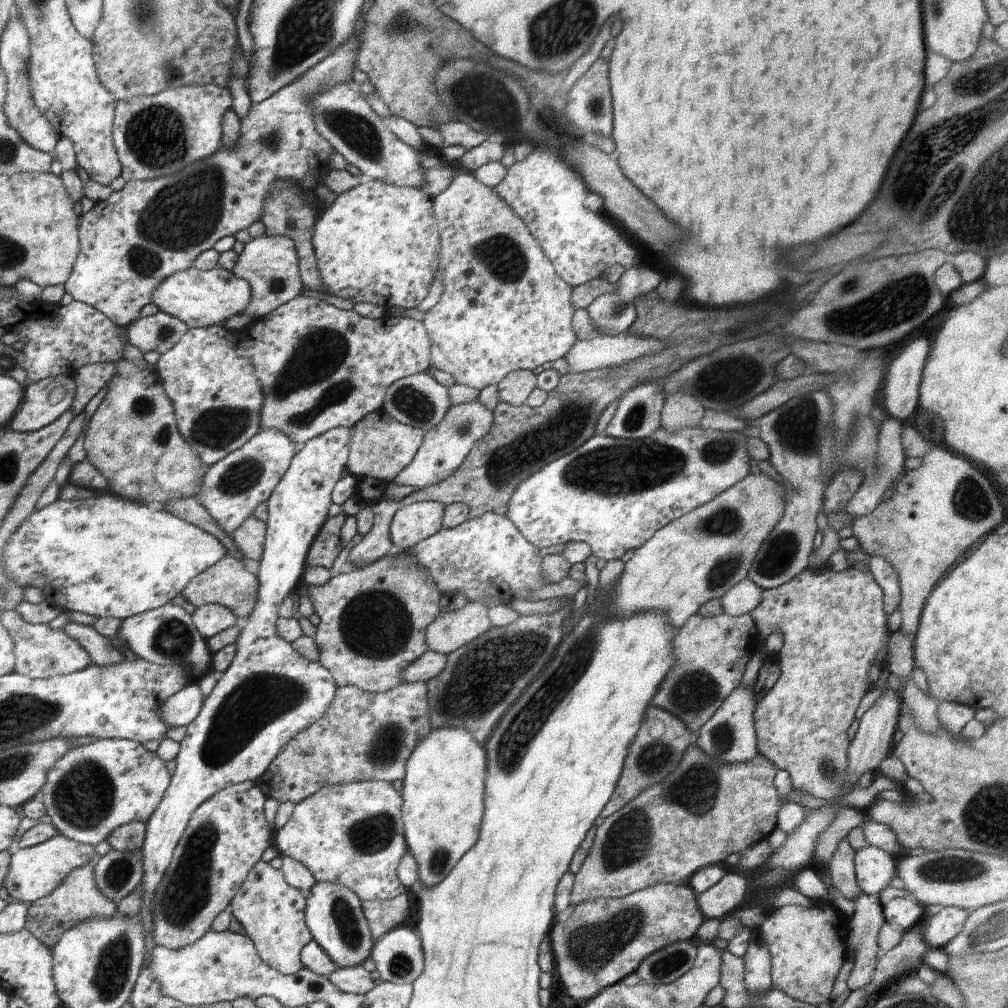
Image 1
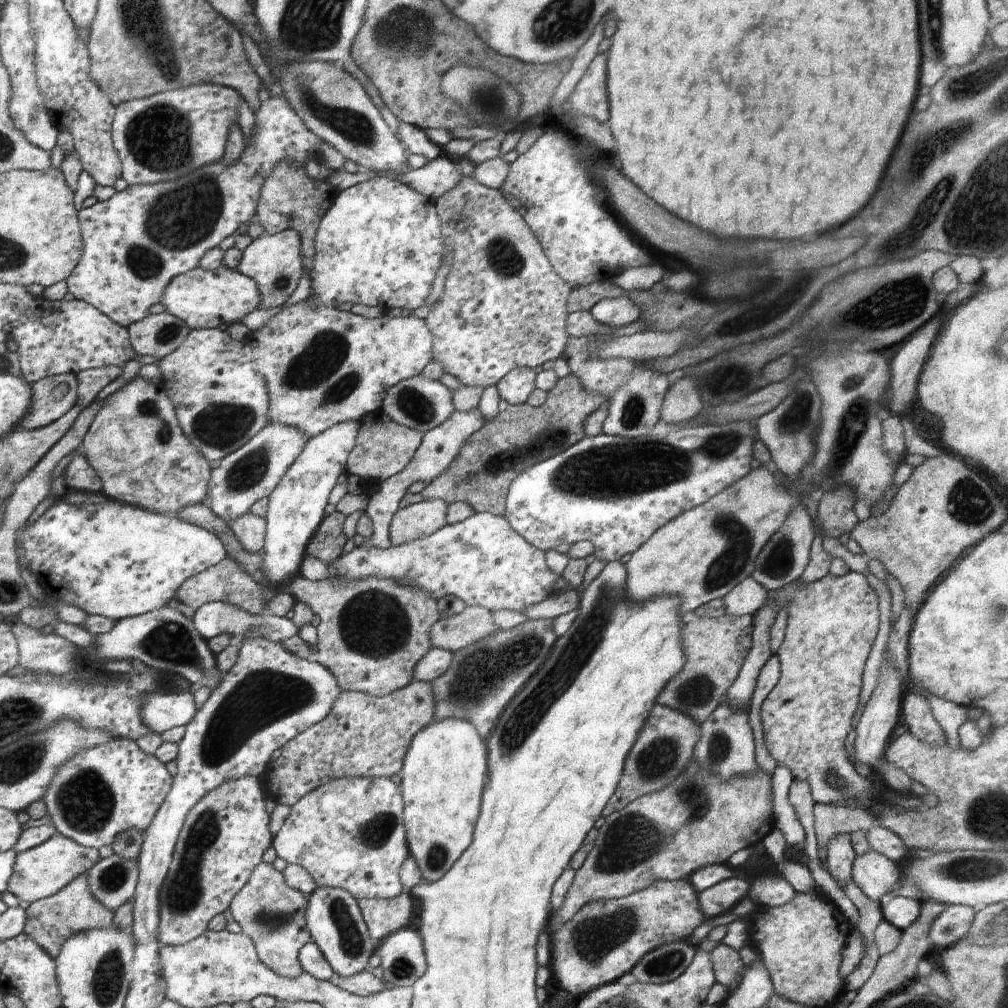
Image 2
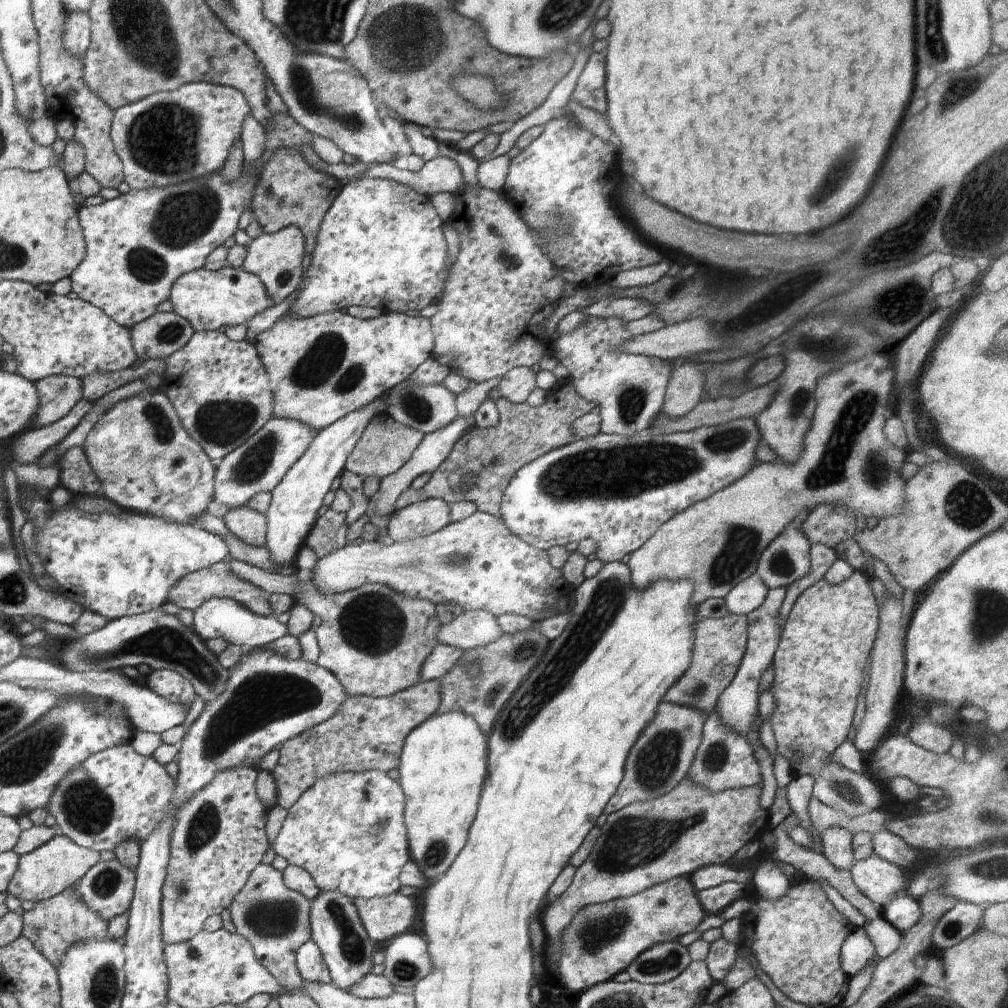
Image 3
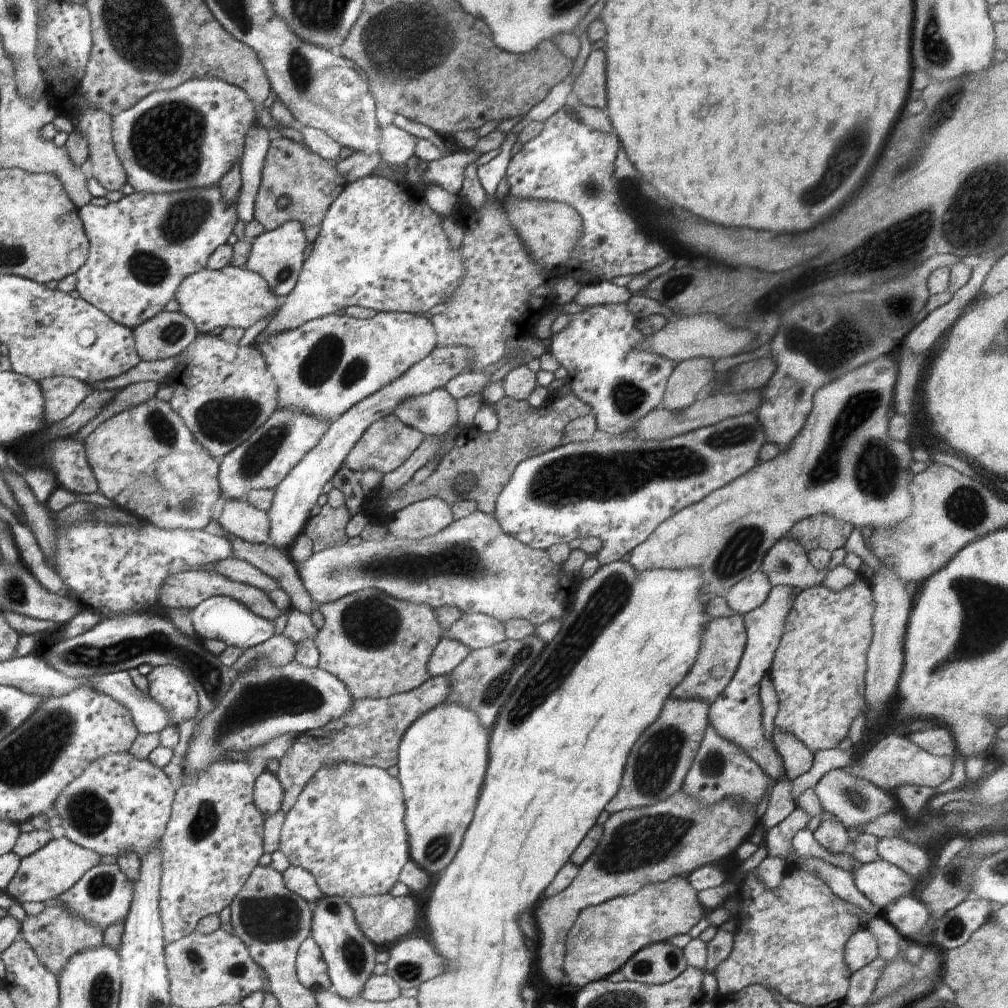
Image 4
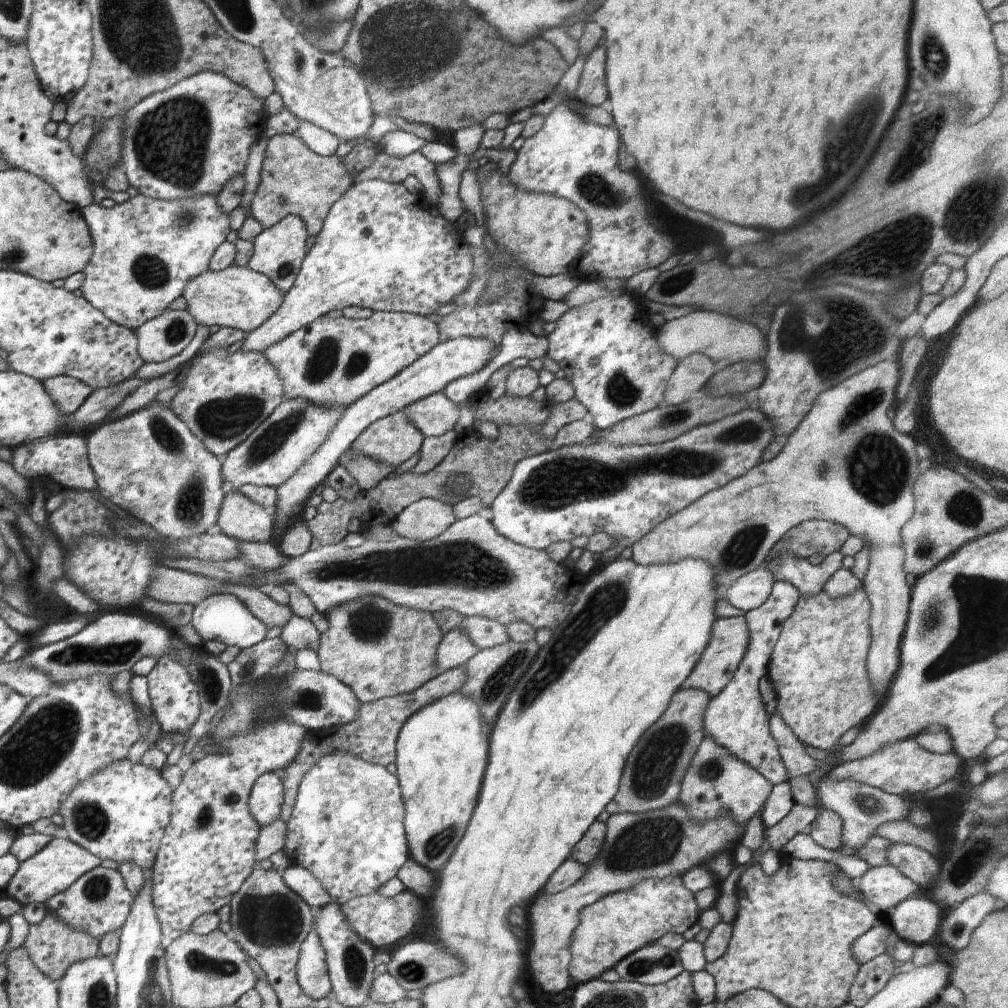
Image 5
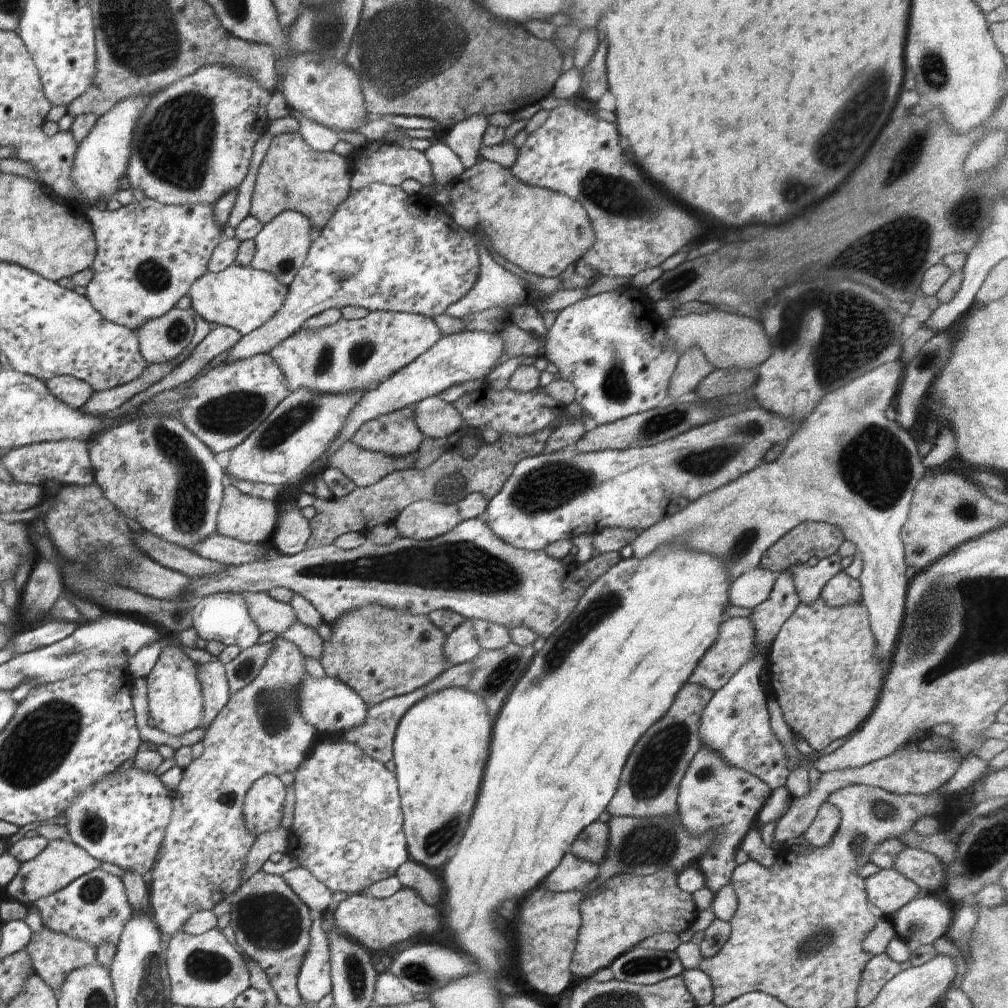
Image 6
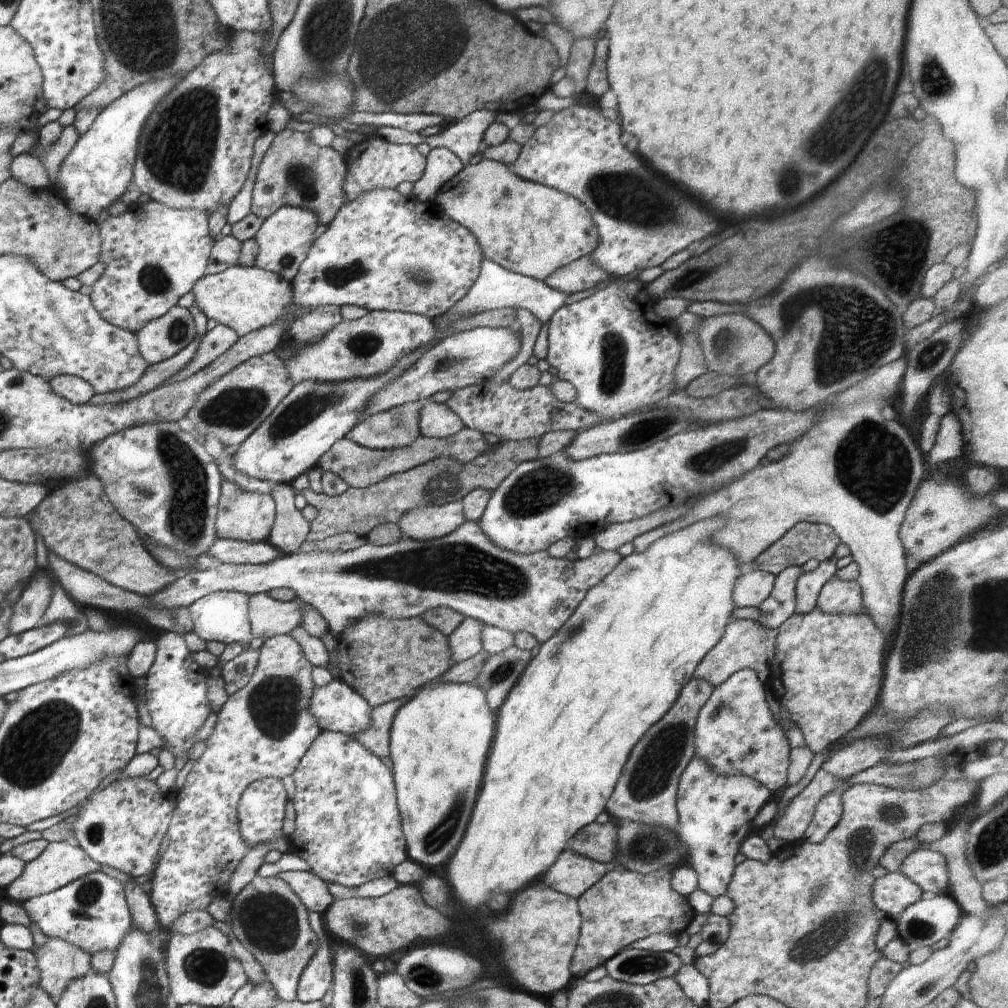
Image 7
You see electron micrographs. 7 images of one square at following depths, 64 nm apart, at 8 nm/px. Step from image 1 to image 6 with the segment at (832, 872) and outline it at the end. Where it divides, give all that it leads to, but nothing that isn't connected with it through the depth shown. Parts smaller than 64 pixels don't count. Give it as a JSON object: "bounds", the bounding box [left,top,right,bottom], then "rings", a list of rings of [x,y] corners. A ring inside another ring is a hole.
{"bounds":[803,800,840,848],"rings":[[[826,800],[820,806],[816,818],[814,818],[812,824],[806,829],[803,837],[811,846],[818,848],[828,846],[840,826],[840,822],[840,810]]]}

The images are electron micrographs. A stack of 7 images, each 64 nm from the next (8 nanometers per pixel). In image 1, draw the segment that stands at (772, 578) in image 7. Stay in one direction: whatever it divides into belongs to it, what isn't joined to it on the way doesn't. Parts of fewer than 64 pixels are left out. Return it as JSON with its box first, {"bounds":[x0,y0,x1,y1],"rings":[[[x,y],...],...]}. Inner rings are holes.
{"bounds":[721,578,763,617],"rings":[[[747,578],[735,584],[721,598],[722,608],[726,615],[733,617],[750,614],[762,600],[763,589]]]}

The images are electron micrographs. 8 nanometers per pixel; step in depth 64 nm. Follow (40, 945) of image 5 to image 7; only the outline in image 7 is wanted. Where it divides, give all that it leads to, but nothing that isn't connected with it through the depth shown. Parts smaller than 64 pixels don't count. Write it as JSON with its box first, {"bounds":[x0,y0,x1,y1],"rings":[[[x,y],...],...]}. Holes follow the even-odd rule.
{"bounds":[31,938,93,1002],"rings":[[[52,938],[42,948],[31,951],[35,953],[39,968],[43,970],[39,988],[55,1002],[62,998],[72,983],[93,970],[91,953],[84,952],[84,949],[67,940]]]}

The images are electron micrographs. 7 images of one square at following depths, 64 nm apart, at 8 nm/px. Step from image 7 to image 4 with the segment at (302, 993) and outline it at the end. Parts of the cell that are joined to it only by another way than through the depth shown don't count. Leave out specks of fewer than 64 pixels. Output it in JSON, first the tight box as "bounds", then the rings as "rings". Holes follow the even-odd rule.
{"bounds":[296,937,332,990],"rings":[[[308,937],[297,950],[296,972],[298,980],[308,990],[332,990],[327,964],[322,956],[320,946],[314,942],[312,937]]]}

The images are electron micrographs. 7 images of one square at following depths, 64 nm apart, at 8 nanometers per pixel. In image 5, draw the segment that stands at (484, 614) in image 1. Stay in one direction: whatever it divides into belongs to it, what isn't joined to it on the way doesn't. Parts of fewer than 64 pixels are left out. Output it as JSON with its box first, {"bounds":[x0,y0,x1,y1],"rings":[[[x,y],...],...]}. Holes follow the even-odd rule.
{"bounds":[455,616,509,649],"rings":[[[481,616],[464,617],[455,630],[464,632],[470,642],[480,649],[494,648],[509,641],[503,624]]]}

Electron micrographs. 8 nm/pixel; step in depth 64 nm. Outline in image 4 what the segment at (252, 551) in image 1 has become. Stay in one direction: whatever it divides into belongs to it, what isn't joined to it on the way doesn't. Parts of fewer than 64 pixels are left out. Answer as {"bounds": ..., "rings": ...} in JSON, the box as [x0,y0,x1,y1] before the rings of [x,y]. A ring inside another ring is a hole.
{"bounds":[217,498,272,545],"rings":[[[244,498],[227,499],[217,521],[226,532],[234,535],[237,540],[272,545],[268,512],[254,508]]]}

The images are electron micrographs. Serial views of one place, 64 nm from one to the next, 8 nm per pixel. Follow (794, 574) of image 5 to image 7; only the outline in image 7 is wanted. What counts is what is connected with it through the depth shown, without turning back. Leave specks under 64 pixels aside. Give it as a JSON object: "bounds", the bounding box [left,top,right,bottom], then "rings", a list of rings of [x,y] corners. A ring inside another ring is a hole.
{"bounds":[795,555,838,615],"rings":[[[832,555],[829,560],[821,561],[813,572],[801,572],[795,587],[796,611],[800,615],[809,614],[816,606],[817,601],[826,582],[834,576],[838,569],[838,559]]]}

